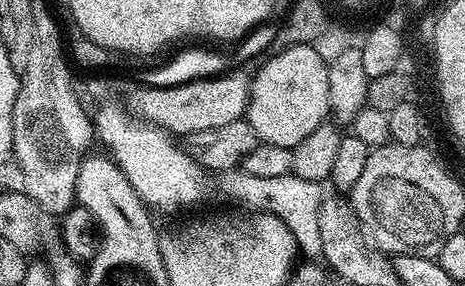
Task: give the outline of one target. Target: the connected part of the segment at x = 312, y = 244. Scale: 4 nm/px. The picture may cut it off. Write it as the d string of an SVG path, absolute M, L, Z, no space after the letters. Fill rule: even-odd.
M243 169L228 170L222 175L227 196L250 208L250 210L276 216L292 232L299 249L305 257L317 259L322 255L322 243L318 225L318 214L324 197L323 185L319 182L304 180L291 172L284 176L253 176Z

